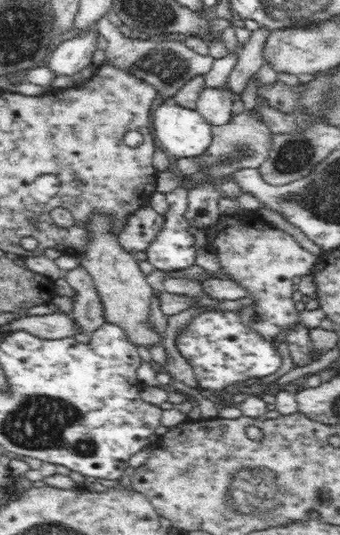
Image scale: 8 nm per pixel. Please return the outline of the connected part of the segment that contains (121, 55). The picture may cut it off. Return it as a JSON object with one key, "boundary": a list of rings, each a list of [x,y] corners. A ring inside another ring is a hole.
{"boundary":[[[106,16],[101,17],[94,26],[91,26],[90,31],[95,31],[97,35],[107,39],[107,48],[103,50],[106,55],[105,63],[125,68],[137,79],[150,83],[163,99],[175,99],[191,79],[206,75],[213,67],[214,59],[210,55],[201,55],[175,38],[147,39],[139,35],[126,38],[121,34],[118,26],[113,26]]]}

